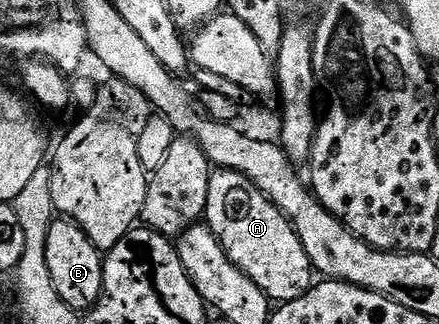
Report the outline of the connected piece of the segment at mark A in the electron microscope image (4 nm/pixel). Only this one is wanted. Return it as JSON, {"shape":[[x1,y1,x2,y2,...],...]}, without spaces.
{"shape":[[221,169,212,172,209,179,209,195,207,196,207,212,205,224,213,231,213,235,221,243,227,257,248,277,253,284,261,287,261,291,272,302,286,303,305,295,313,284,313,270,309,255,305,255,305,247,295,233,286,215,263,194,245,175,233,169]]}

